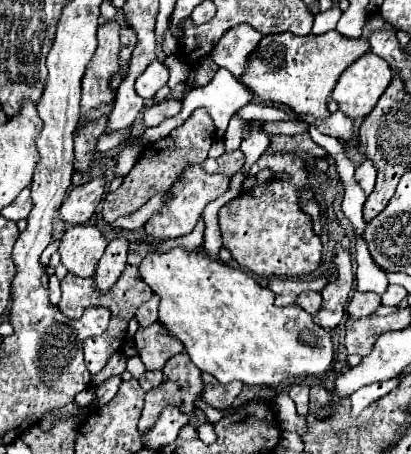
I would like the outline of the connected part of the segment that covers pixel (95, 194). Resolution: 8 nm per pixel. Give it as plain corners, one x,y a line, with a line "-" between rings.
96,176
86,184
74,186
64,204
60,206
60,216
66,224
78,226
78,224
88,224
90,218
94,216
102,196
104,196
104,186
106,180
104,176

